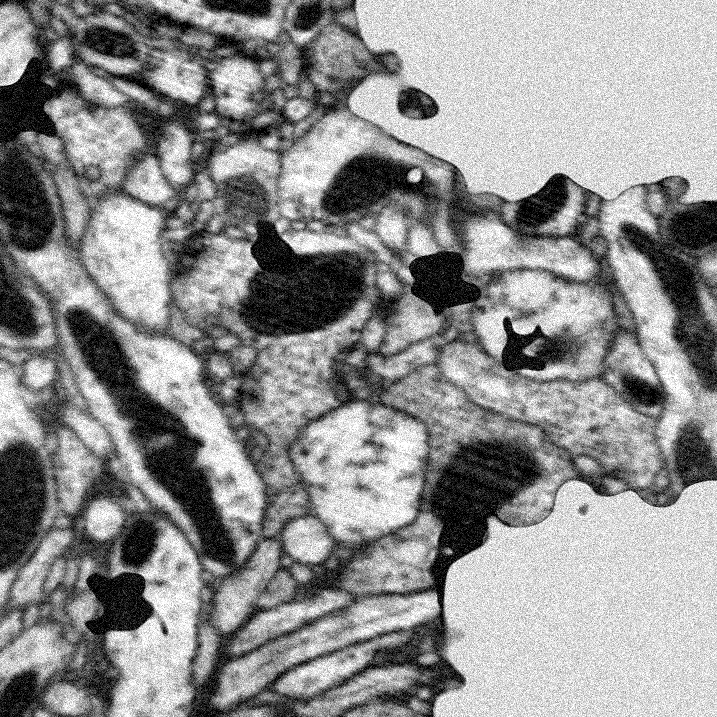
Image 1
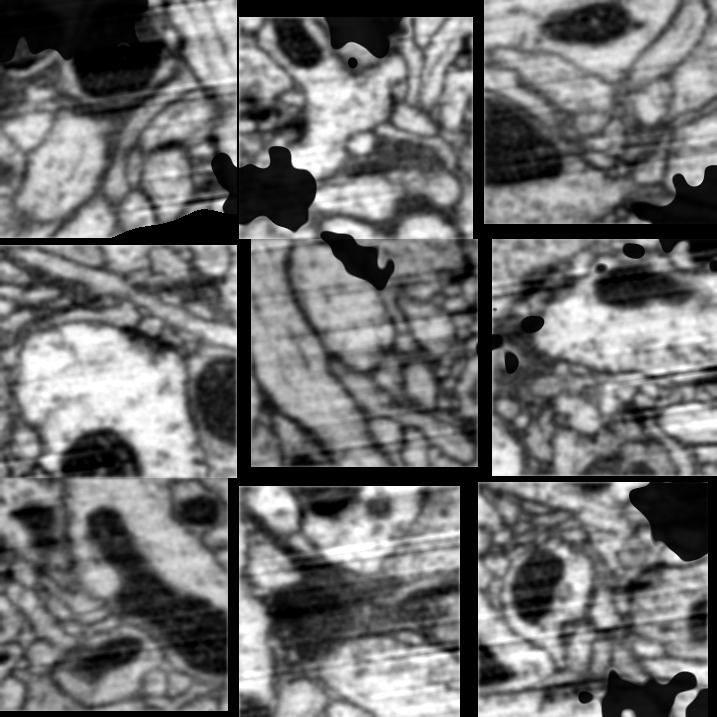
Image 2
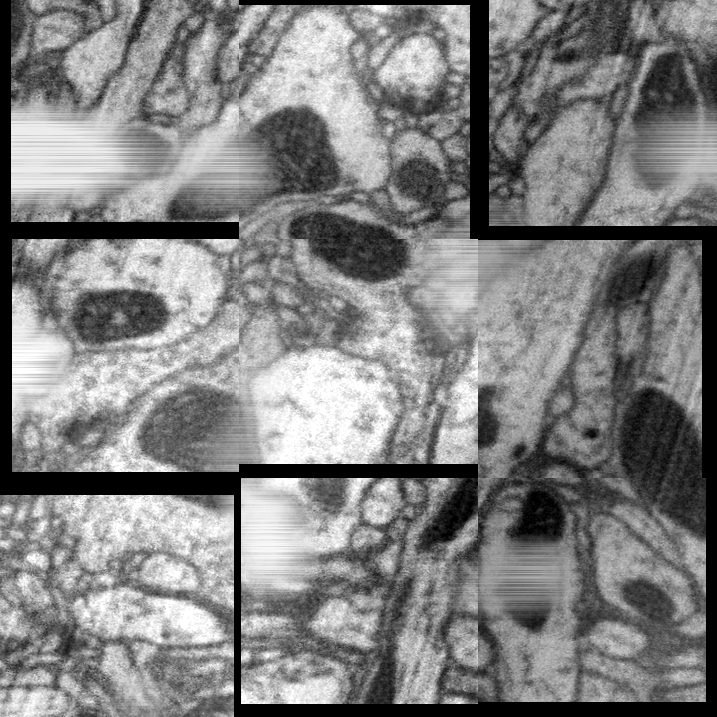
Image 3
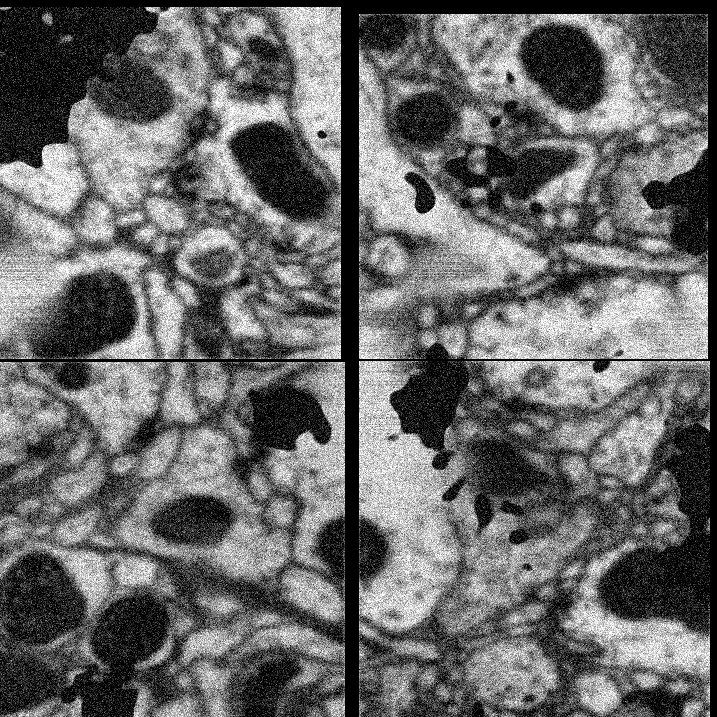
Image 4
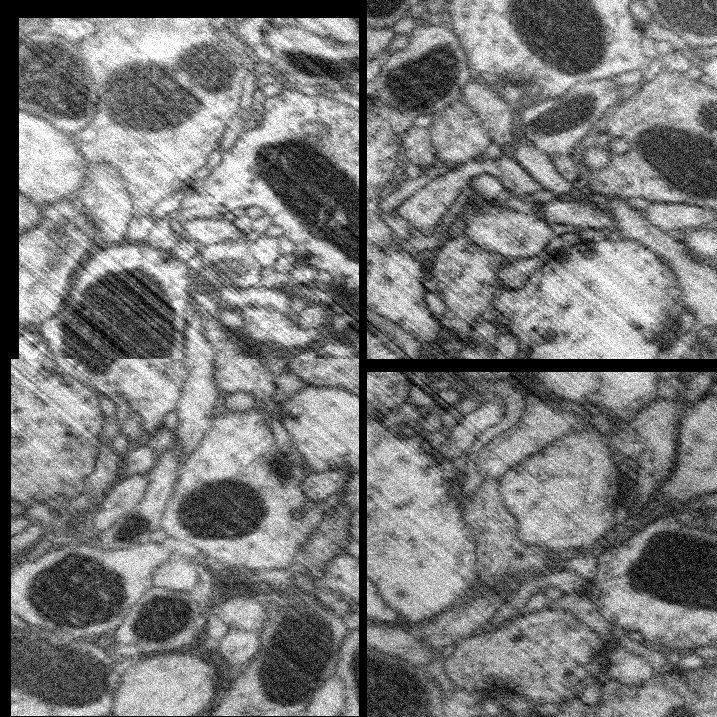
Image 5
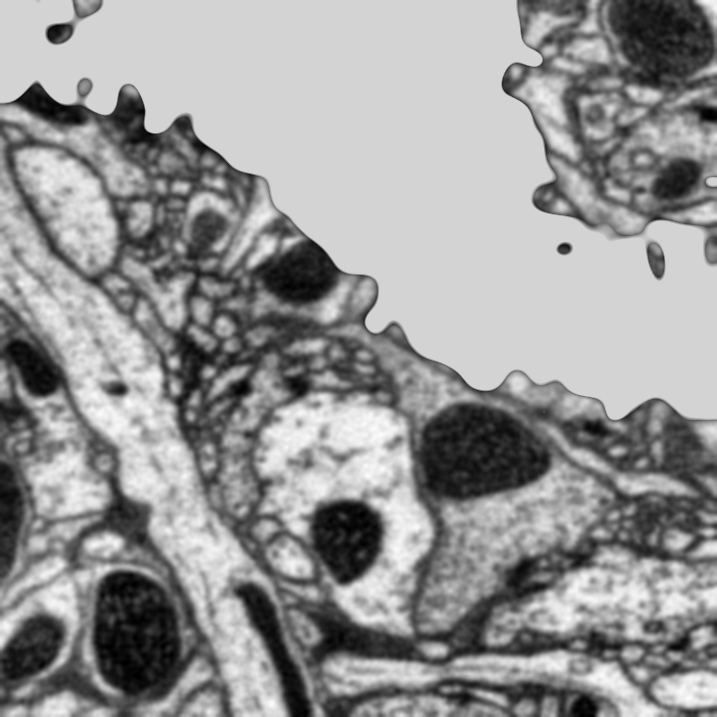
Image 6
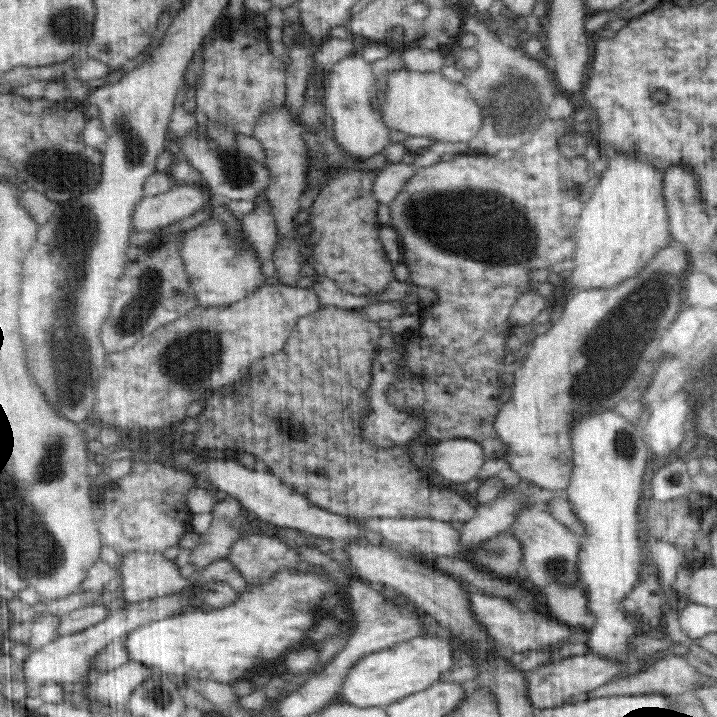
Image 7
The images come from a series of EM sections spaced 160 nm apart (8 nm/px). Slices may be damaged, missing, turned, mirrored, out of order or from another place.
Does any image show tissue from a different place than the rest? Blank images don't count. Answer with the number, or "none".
none

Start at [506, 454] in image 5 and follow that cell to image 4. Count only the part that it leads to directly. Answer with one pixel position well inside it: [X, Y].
[577, 435]

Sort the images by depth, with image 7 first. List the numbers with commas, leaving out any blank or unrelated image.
7, 1, 3, 6, 2, 4, 5

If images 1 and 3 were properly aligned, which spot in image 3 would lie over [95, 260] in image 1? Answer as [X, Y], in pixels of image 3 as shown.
[589, 200]

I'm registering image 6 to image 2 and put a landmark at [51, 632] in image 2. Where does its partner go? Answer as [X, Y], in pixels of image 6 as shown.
[267, 240]

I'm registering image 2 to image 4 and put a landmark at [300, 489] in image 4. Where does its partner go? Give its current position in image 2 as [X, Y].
[57, 408]

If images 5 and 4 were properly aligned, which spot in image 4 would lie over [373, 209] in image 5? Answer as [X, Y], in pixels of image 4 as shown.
[367, 239]

